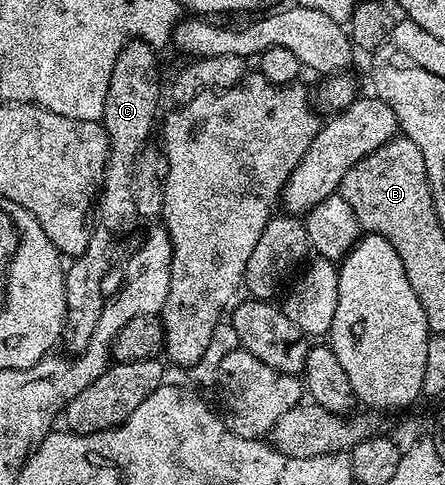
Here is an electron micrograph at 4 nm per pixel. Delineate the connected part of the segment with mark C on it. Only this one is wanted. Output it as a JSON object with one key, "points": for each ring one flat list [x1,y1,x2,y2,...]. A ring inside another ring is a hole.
{"points":[[135,38,124,46,121,54,117,54,117,62,113,62,113,74,109,78,101,121,103,129,107,131,109,154,101,191,97,196,97,211,93,216,93,235,89,238,89,246,70,261,65,272,67,324,71,326,93,326,100,320,105,299,103,279,111,268,111,259,119,248,119,239,137,223,134,206,136,164,143,150,148,147,147,138,151,134,151,127,154,124,156,127,160,115,159,60,155,56,158,56,156,49]]}

